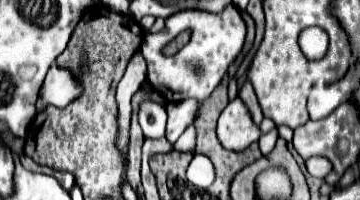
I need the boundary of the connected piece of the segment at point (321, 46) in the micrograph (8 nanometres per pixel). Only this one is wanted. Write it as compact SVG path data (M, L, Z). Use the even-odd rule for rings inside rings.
M314 26L300 33L298 43L308 59L318 60L325 55L328 49L329 37L324 30Z

